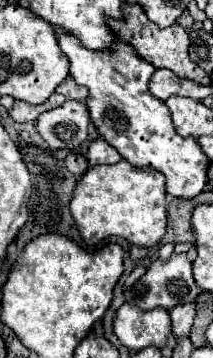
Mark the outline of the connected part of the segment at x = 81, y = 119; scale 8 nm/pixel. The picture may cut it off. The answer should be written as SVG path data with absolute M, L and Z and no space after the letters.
M72 99L36 119L38 133L50 149L74 149L82 145L88 139L88 125L88 107Z

